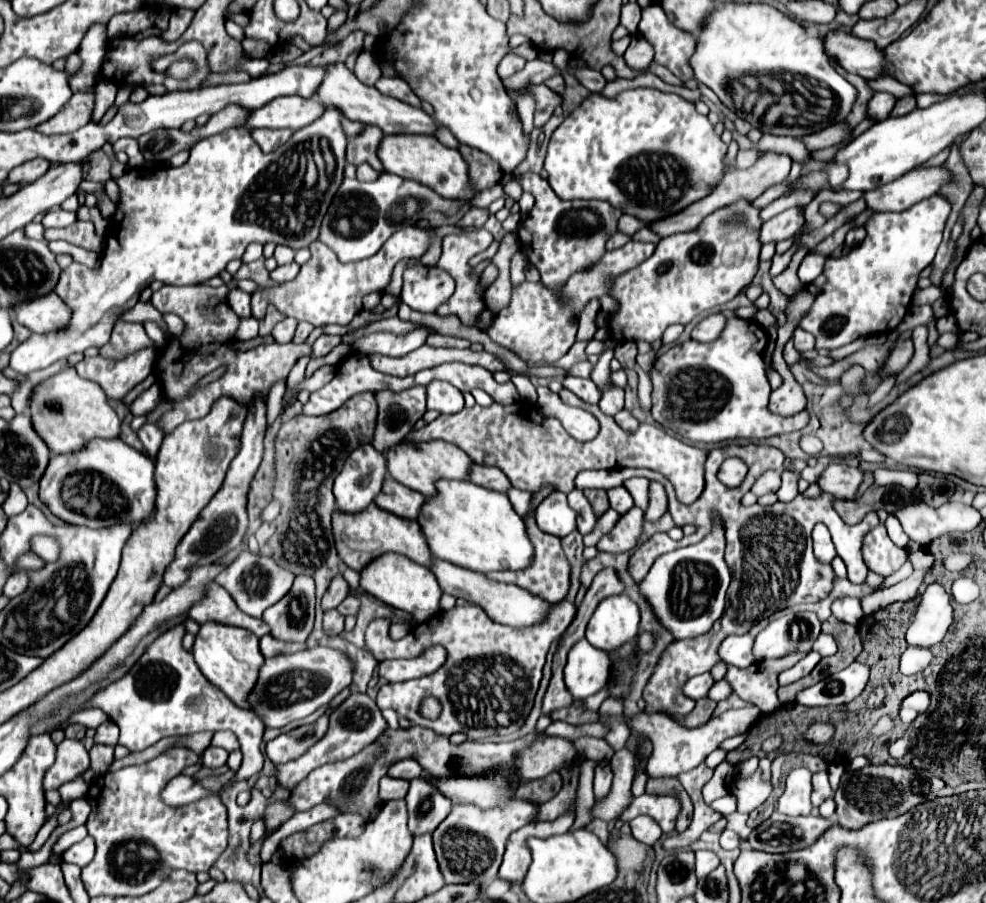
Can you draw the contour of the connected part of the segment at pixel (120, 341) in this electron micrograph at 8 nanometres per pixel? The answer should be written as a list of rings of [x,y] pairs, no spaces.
[[[117,321],[113,327],[111,341],[101,349],[101,355],[119,359],[119,357],[125,357],[125,353],[133,353],[133,351],[149,347],[149,345],[153,345],[153,341],[147,337],[143,325]]]

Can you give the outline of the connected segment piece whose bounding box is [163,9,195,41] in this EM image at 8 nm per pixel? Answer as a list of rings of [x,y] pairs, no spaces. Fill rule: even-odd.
[[[173,9],[171,19],[169,19],[169,27],[163,33],[163,39],[167,39],[167,41],[177,39],[189,27],[193,13],[195,13],[195,9]]]

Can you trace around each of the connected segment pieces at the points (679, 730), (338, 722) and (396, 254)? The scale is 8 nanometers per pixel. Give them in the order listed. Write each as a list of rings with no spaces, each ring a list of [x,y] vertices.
[[[757,707],[731,709],[725,711],[723,714],[719,715],[719,717],[713,717],[711,721],[707,721],[705,725],[701,725],[701,727],[697,727],[697,729],[687,729],[687,727],[677,725],[673,719],[669,719],[669,717],[665,717],[665,715],[653,713],[653,715],[647,717],[645,713],[639,713],[639,715],[629,723],[629,727],[647,733],[649,739],[653,741],[653,755],[651,755],[651,759],[649,759],[649,763],[647,763],[647,775],[649,775],[649,777],[675,777],[675,775],[679,775],[679,773],[683,773],[683,771],[693,769],[695,765],[699,765],[699,763],[701,763],[711,751],[715,751],[725,739],[745,733],[757,715],[759,715],[759,709],[757,709]]]
[[[353,691],[331,715],[329,715],[329,729],[325,733],[325,737],[321,741],[317,741],[317,745],[313,745],[307,753],[303,753],[303,757],[289,761],[285,765],[277,765],[277,781],[287,787],[293,789],[295,785],[299,785],[313,769],[325,765],[325,763],[335,763],[335,761],[343,761],[355,753],[359,753],[365,745],[369,745],[371,741],[375,741],[383,731],[387,729],[387,723],[381,715],[381,709],[377,707],[377,703],[367,695],[367,693],[359,693]]]
[[[407,225],[405,229],[399,229],[389,237],[389,241],[369,259],[349,263],[349,271],[341,271],[341,261],[335,257],[335,253],[325,247],[323,243],[315,241],[309,245],[311,259],[301,265],[299,275],[293,281],[273,285],[273,287],[257,287],[257,291],[251,296],[251,314],[255,319],[264,318],[269,303],[275,305],[275,309],[287,317],[293,317],[297,321],[309,321],[315,327],[337,323],[337,325],[349,325],[353,317],[361,311],[361,299],[363,295],[371,291],[383,291],[387,283],[391,281],[393,267],[407,257],[421,257],[429,247],[429,233],[431,229],[419,229],[415,225]]]

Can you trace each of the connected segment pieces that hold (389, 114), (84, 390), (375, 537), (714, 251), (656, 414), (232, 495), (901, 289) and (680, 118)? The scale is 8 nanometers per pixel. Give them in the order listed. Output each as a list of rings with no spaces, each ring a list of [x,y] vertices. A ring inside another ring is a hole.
[[[333,63],[327,69],[327,75],[317,91],[317,99],[321,99],[327,107],[341,109],[341,113],[351,121],[361,121],[365,125],[377,125],[385,135],[435,135],[437,123],[431,115],[427,115],[421,107],[407,105],[395,97],[379,93],[375,87],[361,83],[345,63]]]
[[[73,367],[41,381],[29,407],[33,427],[51,453],[75,453],[93,439],[117,439],[121,435],[121,419],[109,405],[105,391],[97,383],[79,377]]]
[[[371,503],[363,513],[355,513],[355,515],[335,511],[333,533],[335,533],[335,545],[339,551],[339,557],[345,561],[347,567],[351,567],[355,571],[363,571],[371,561],[375,561],[377,557],[381,557],[385,553],[405,555],[407,559],[411,559],[427,569],[433,565],[433,555],[429,551],[421,525],[417,521],[405,521],[393,513],[377,509],[375,503]]]
[[[737,201],[725,209],[719,209],[717,213],[711,213],[701,221],[701,225],[695,231],[689,233],[675,233],[659,241],[655,253],[637,265],[637,269],[631,269],[629,273],[621,273],[621,277],[611,279],[609,297],[617,301],[617,311],[609,313],[607,327],[609,327],[609,339],[617,343],[625,341],[647,341],[655,343],[661,339],[663,331],[673,325],[691,323],[697,315],[729,303],[733,297],[737,297],[747,285],[751,285],[757,267],[759,267],[759,209],[753,209],[747,201]]]
[[[729,319],[725,331],[713,343],[697,343],[689,339],[669,349],[655,361],[655,369],[651,373],[653,419],[665,429],[679,433],[681,437],[687,437],[691,441],[703,441],[703,443],[719,443],[727,439],[767,439],[773,435],[801,431],[809,423],[807,409],[795,413],[795,421],[769,411],[771,387],[765,377],[765,361],[763,361],[765,347],[767,347],[767,331],[757,321]]]
[[[255,395],[255,399],[247,407],[247,417],[245,417],[243,433],[241,433],[241,449],[239,449],[237,457],[233,459],[233,463],[229,465],[225,483],[217,491],[217,497],[211,499],[211,503],[201,511],[197,521],[185,533],[183,541],[177,545],[177,551],[175,551],[175,557],[173,557],[171,565],[165,569],[163,585],[167,585],[167,587],[181,585],[187,579],[187,567],[191,567],[195,563],[205,565],[205,563],[211,563],[211,561],[219,561],[221,557],[231,553],[241,543],[241,539],[245,535],[245,529],[247,529],[245,503],[247,503],[249,481],[253,479],[253,475],[255,475],[255,471],[257,471],[257,467],[261,463],[261,457],[263,457],[263,435],[265,435],[265,429],[267,429],[265,397],[263,395]],[[225,521],[227,521],[227,551],[225,551]]]
[[[935,195],[935,197],[923,199],[921,203],[917,203],[903,212],[874,213],[864,225],[867,235],[865,241],[857,249],[853,249],[849,255],[843,255],[839,259],[827,257],[825,271],[823,271],[827,275],[827,285],[815,297],[811,309],[799,321],[801,329],[815,335],[817,351],[821,351],[821,349],[831,351],[831,349],[849,345],[859,337],[867,337],[867,335],[875,335],[875,333],[889,333],[901,323],[901,319],[905,317],[905,313],[911,305],[911,297],[917,287],[917,275],[927,265],[931,265],[931,261],[937,253],[949,211],[951,211],[951,205],[945,199]]]
[[[647,87],[621,91],[611,99],[601,93],[591,93],[553,131],[545,157],[547,179],[557,197],[565,201],[603,199],[623,213],[647,219],[645,223],[681,213],[691,203],[709,195],[729,169],[735,169],[735,163],[731,167],[727,165],[727,145],[715,133],[707,115],[697,113],[691,101],[675,93],[661,93]]]

